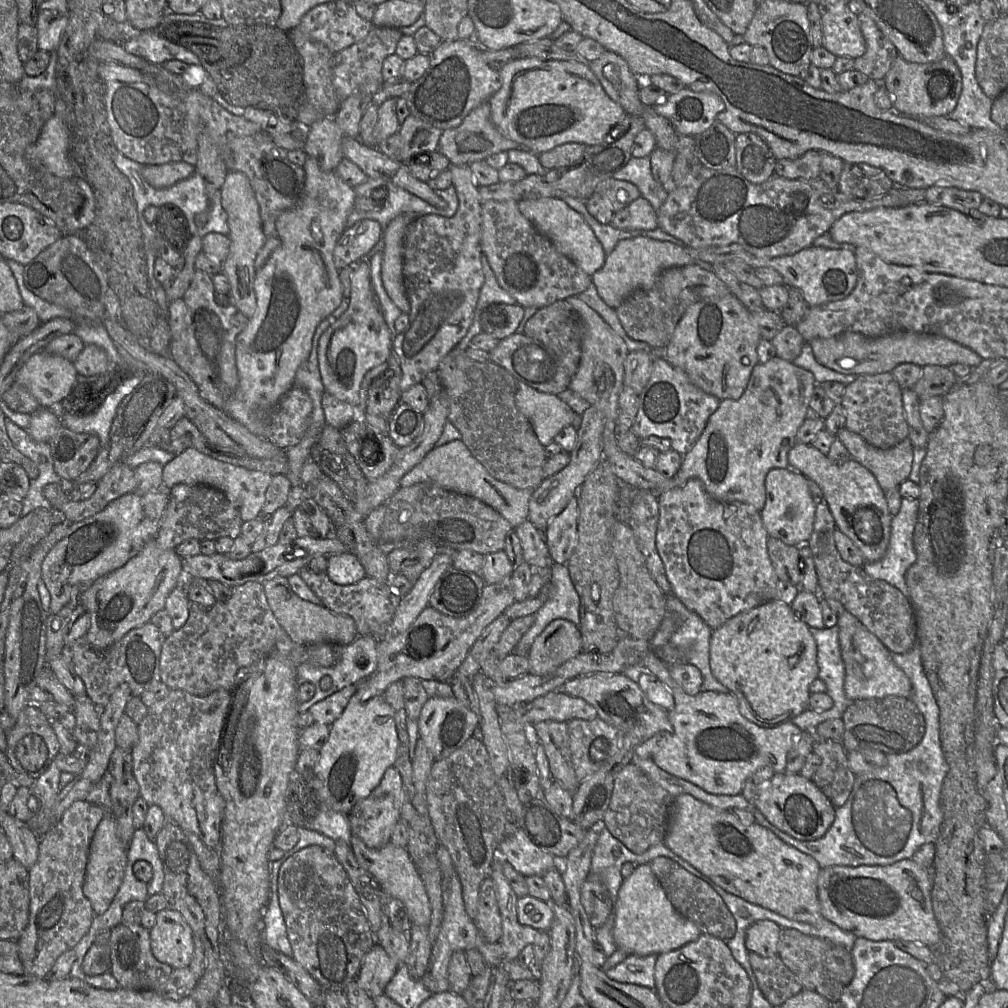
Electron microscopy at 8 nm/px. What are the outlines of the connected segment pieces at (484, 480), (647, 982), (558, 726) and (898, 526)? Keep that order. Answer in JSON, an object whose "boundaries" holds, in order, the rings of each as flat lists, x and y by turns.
{"boundaries":[[[462,439,450,441,432,449,423,460,403,476,401,487,430,482,444,489,475,497,500,513,512,525,513,530,528,520,529,501,534,490,519,489,492,477,473,456]],[[629,955,615,967,605,972,606,976,619,983,635,984,649,989,655,986,655,964,657,955]],[[543,721,532,728,548,759,552,778,573,794,581,782,572,763,567,722]],[[903,498,899,512,891,521,890,539,885,555,878,561,863,565,864,571,869,576,886,581,909,599,910,592,906,585,905,574,917,559,913,535,918,510,918,499]]]}

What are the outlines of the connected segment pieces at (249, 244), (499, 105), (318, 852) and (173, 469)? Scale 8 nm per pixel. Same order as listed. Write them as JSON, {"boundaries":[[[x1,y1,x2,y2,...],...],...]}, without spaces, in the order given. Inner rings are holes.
{"boundaries":[[[228,171,221,187,221,205,227,213,229,226,230,251,223,262,222,273,230,283,230,296,233,304,248,318,256,310,254,279,256,275,255,259,257,253,265,244,266,235,263,232,259,204,248,177,243,172]],[[520,57,501,67,499,73,502,85,488,100,491,121,503,135,535,155,570,142,585,146,601,144,605,142,605,135,626,114,605,92,589,62]],[[310,845,287,858,278,873,278,899,292,958,325,989,344,991,350,982,358,979,364,957,378,942,355,887,335,853,319,845]],[[194,447,186,448,163,467,163,485,166,489,171,489,180,483,205,484,217,488,238,508,244,522,262,514,266,501,266,491,272,478,273,475,267,472,250,470,220,461]]]}

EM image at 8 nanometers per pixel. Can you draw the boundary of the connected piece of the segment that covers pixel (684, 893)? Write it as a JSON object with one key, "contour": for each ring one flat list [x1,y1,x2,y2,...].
{"contour":[[656,857,648,865,660,882,674,908,699,931,727,941,736,933,736,920,722,898,703,880,692,875,668,857]]}

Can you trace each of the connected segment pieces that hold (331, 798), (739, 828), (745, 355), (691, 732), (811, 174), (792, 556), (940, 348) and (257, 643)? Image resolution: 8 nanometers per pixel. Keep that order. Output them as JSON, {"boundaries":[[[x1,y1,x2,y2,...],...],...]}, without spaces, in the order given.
{"boundaries":[[[356,691,343,714,330,726,329,739,321,748,315,765,320,801,332,810,349,813,358,801,370,795,385,771,394,765,398,747,395,711,385,701,384,695,362,700,362,693]],[[689,794,673,797,664,844,676,855,711,879,726,892,771,910,790,920,811,925,828,921,821,915,817,881,821,868,811,856,786,844,771,830,757,823,742,824,729,810,716,809]],[[730,293,691,305,660,356,682,369,704,392,719,400,736,400,743,395,752,370,759,363,757,346,761,339,749,309]],[[649,651,641,664,645,669,643,673,655,676,673,695,674,708,668,711,673,732,655,734,640,743,634,755,649,759,665,772,715,795,741,794,747,779,766,766,771,767,775,774,785,773,788,753,802,732,792,721,775,727,762,727,741,715,736,696,729,692,686,694,654,651]],[[809,150,797,159,776,160,775,175,790,180,817,179,821,172,822,152]],[[768,537,767,550,778,580,789,582,800,588,802,564,799,547,787,545,774,537]],[[845,332,831,338,817,338,809,342,816,361,842,374,872,375,891,372,901,363,921,367,939,365,949,367,960,363,976,367,982,358,973,350,953,340,938,335,914,332,895,332,882,337,868,337,856,332]],[[250,581,234,586,231,597,213,606,189,601,189,617,180,629,165,638,160,656,161,681,169,688,196,696,216,690,233,691,236,674,276,650,278,635,284,630,266,597,264,585]]]}

